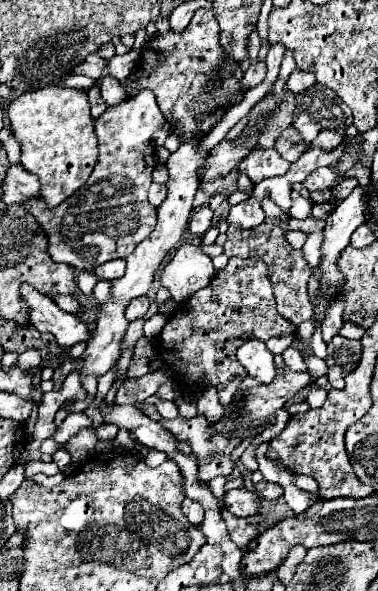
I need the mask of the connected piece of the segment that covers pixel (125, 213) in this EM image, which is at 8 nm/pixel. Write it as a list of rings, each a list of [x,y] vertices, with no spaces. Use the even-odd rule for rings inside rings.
[[[145,89],[135,97],[121,101],[115,107],[109,107],[97,121],[95,133],[99,139],[99,161],[87,179],[87,183],[77,189],[69,199],[65,199],[55,209],[47,209],[47,205],[39,205],[39,199],[23,203],[29,213],[35,213],[41,227],[49,237],[49,253],[57,263],[69,263],[79,271],[93,271],[97,265],[111,259],[125,259],[133,253],[133,249],[151,235],[157,223],[157,209],[147,201],[149,185],[153,183],[153,171],[157,167],[155,147],[151,143],[153,133],[165,125],[165,117],[157,107],[153,91]]]

